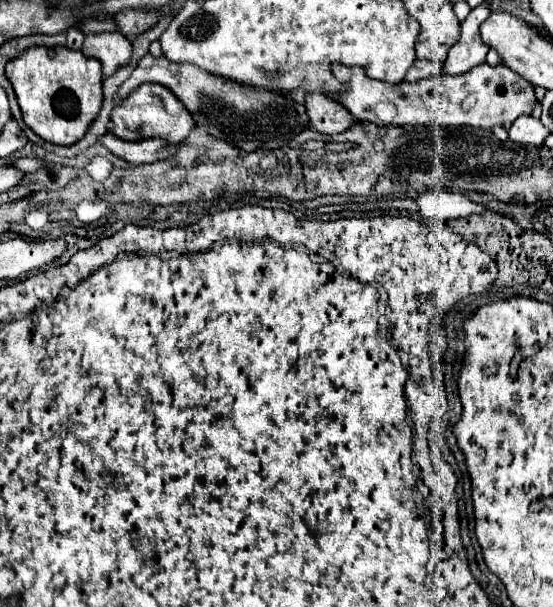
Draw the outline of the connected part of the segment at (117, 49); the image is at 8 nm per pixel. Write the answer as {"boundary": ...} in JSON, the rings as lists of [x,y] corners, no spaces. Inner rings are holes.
{"boundary":[[[99,33],[87,35],[81,53],[85,57],[95,57],[103,65],[103,75],[111,77],[119,67],[131,61],[131,41],[121,33]]]}

